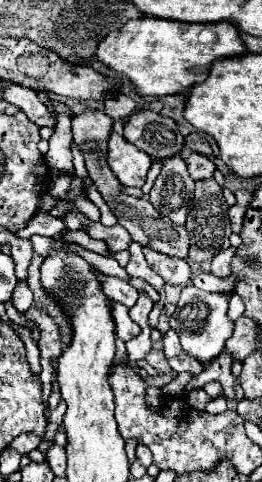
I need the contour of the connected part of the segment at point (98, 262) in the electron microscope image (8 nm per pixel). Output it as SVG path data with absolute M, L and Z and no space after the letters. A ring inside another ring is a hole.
M69 244L67 246L67 252L75 252L79 256L83 256L89 264L93 264L99 272L107 274L107 276L115 276L115 278L121 278L121 280L129 280L129 274L117 264L117 260L113 256L101 256L101 254L95 254L95 252L89 252L77 244Z

